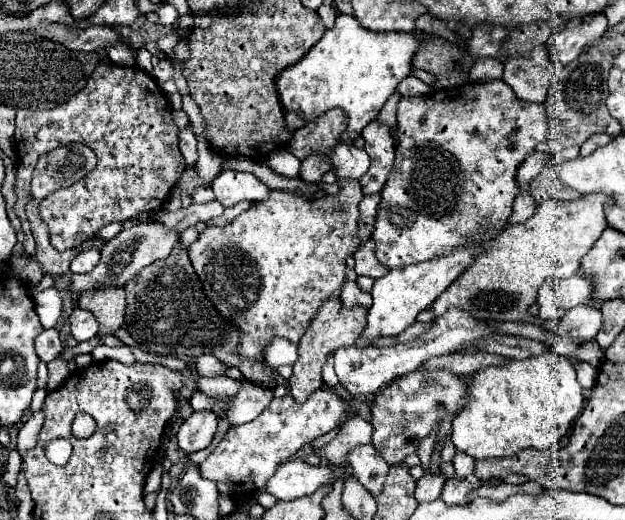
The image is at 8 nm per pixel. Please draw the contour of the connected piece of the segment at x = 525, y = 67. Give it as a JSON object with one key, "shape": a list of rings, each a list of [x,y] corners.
{"shape":[[[545,45],[535,47],[521,57],[505,61],[503,81],[515,91],[517,99],[527,103],[543,103],[555,65],[549,61]]]}

